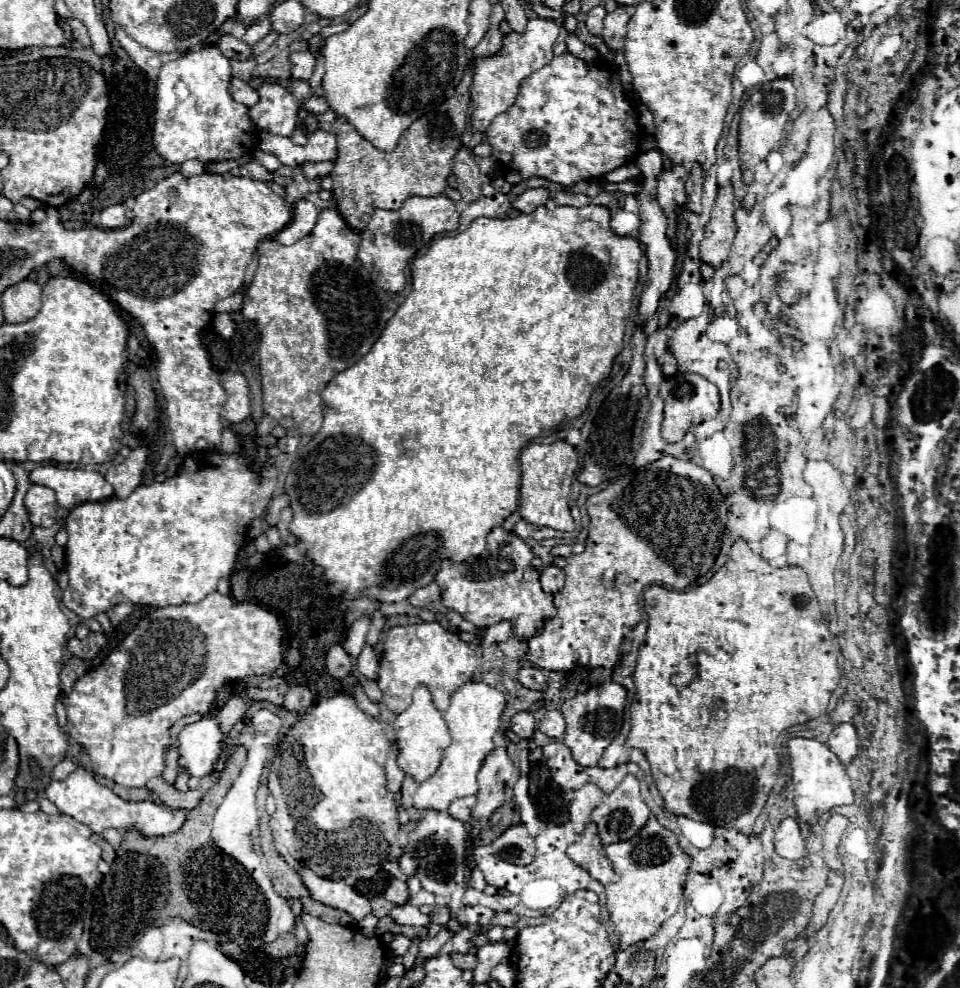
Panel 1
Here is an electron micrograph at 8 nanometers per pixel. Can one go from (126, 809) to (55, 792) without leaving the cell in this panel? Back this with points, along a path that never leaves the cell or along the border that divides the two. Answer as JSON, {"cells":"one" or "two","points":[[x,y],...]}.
{"cells":"one","points":[[103,797],[86,797],[64,801]]}

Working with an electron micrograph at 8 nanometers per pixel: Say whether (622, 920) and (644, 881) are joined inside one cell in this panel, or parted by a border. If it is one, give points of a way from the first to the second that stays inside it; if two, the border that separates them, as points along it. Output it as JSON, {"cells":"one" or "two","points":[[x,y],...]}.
{"cells":"one","points":[[638,897]]}

